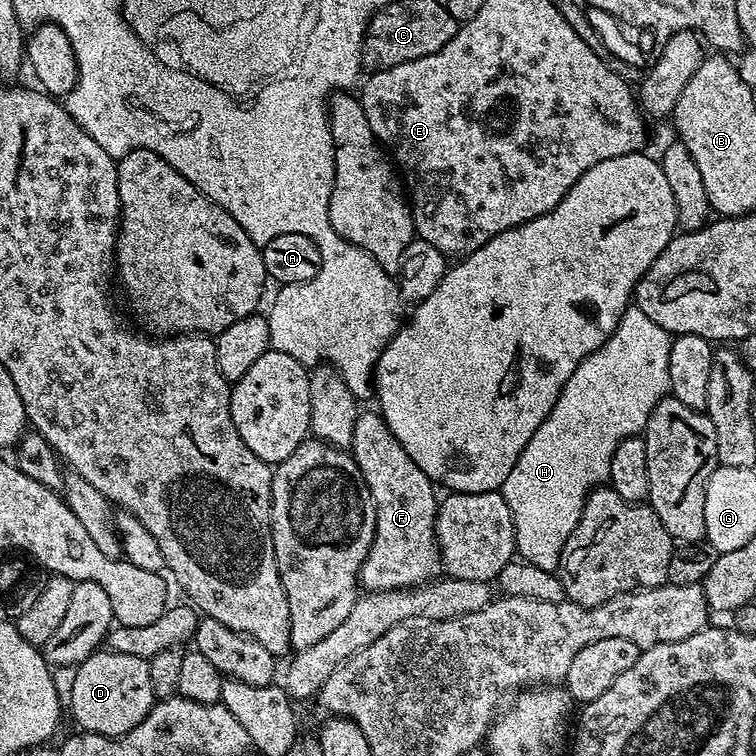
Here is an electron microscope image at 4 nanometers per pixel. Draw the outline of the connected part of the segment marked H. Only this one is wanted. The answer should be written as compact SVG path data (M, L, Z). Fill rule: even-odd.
M630 306L608 341L587 356L574 374L570 374L562 394L558 394L558 402L554 402L554 410L550 410L546 422L534 430L534 438L526 442L526 450L522 450L518 462L514 462L514 470L506 474L502 489L514 518L516 551L521 561L548 572L555 573L559 569L562 550L582 518L586 498L593 488L601 487L608 479L614 452L626 438L643 433L654 406L669 395L673 339L672 333L646 318L640 308Z

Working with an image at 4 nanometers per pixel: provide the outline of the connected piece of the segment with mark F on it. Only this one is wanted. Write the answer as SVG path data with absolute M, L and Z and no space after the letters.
M379 411L357 415L350 451L362 470L376 515L374 540L360 567L360 584L367 591L381 592L415 588L437 579L442 572L440 547L436 545L437 485L414 466L414 458L402 450L402 442L394 438Z

